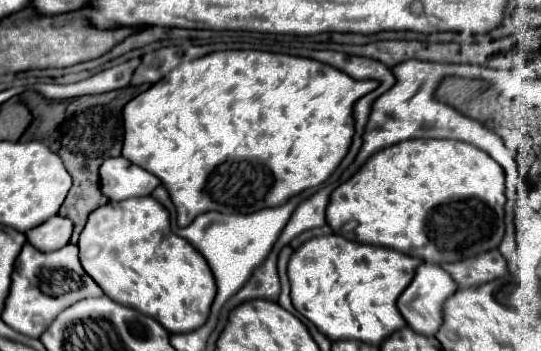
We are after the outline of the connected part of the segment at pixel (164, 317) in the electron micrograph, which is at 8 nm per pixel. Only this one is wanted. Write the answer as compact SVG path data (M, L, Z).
M152 196L110 202L88 216L78 240L80 262L108 298L156 318L170 334L206 324L216 298L214 276L204 256L172 234L168 210Z

